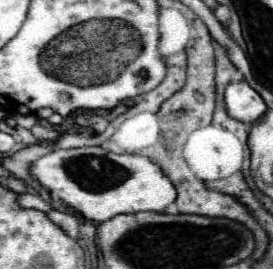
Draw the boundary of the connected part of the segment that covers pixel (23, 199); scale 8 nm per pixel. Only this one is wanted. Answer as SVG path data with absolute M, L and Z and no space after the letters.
M18 193L18 203L22 207L30 207L30 209L38 209L38 211L50 211L50 205L32 193Z

